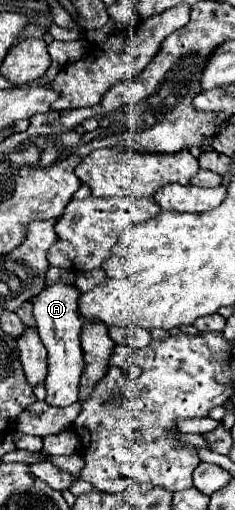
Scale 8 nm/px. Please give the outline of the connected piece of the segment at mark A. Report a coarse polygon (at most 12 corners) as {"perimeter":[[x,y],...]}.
{"perimeter":[[65,283],[33,301],[47,357],[49,405],[79,397],[79,291]]}

